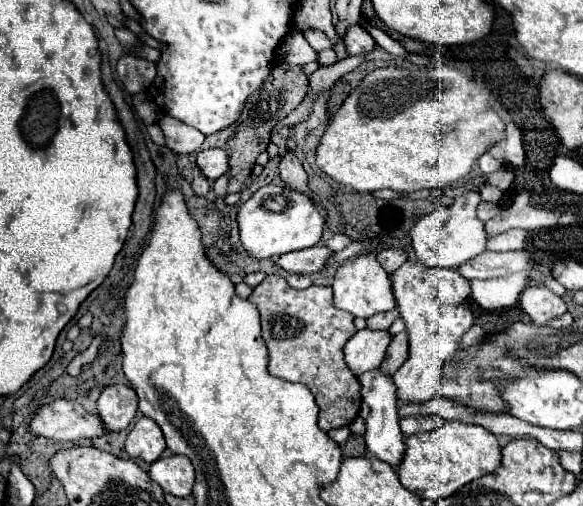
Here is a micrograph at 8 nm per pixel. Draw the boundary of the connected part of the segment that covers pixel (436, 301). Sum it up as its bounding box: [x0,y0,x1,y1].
[391,260,473,402]

